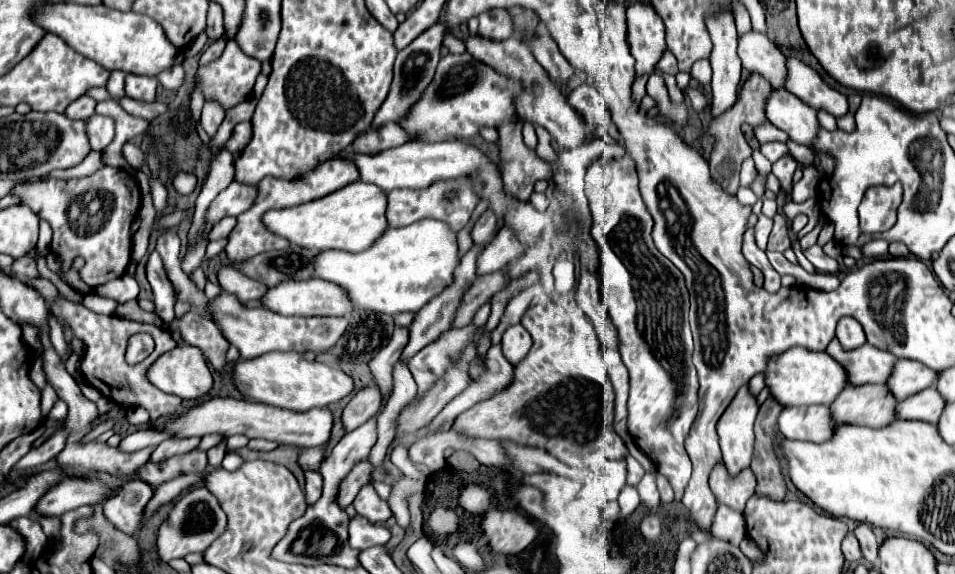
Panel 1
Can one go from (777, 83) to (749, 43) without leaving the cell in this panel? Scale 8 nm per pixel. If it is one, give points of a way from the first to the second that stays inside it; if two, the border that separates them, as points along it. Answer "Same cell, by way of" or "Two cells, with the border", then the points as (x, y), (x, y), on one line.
Same cell, by way of (761, 65)

